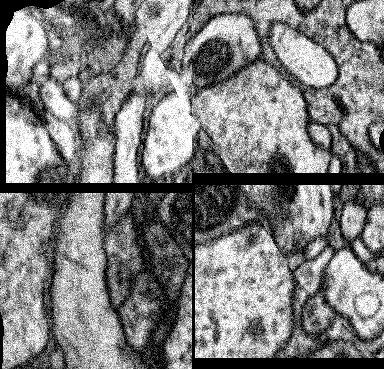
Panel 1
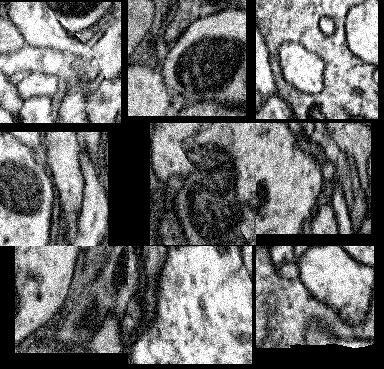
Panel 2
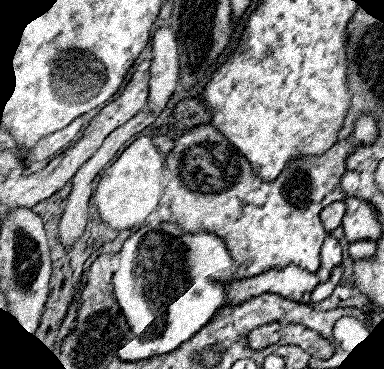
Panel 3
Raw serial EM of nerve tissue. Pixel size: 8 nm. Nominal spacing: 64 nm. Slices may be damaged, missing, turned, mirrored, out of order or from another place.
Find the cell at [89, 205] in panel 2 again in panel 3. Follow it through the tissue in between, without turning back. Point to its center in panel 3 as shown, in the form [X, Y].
[164, 75]

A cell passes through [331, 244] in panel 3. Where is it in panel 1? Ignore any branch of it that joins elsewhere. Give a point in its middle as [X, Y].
[353, 221]

